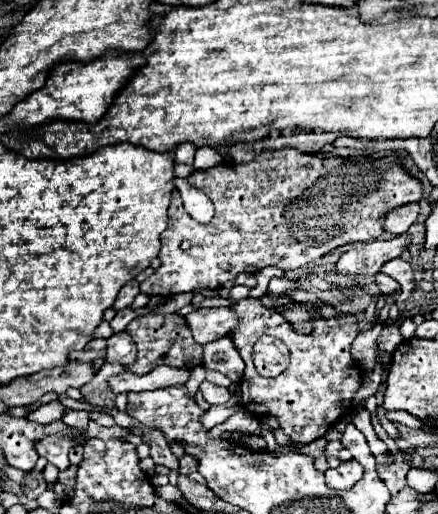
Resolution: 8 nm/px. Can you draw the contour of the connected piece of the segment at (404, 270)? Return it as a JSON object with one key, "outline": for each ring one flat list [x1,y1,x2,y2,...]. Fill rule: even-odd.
{"outline":[[402,258,398,260,390,260,384,268,382,268,384,274,388,274,390,278,394,278,400,286,402,286,402,294,396,299,396,304,406,302,412,292,416,290,416,282,414,282,414,272,412,272,412,266,408,262,404,262]]}

